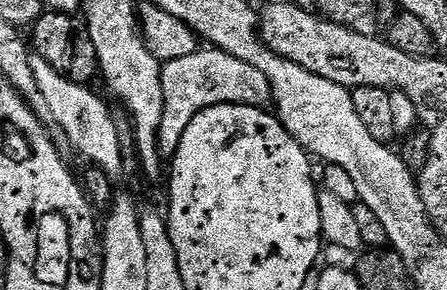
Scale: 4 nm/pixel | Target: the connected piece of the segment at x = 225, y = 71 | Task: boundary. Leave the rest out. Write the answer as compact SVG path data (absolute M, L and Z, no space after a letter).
M201 49L189 57L177 57L177 61L162 64L162 69L159 153L163 157L175 156L189 121L193 121L197 113L230 103L266 108L272 102L269 77L265 77L261 69L253 69L253 65L218 49Z

